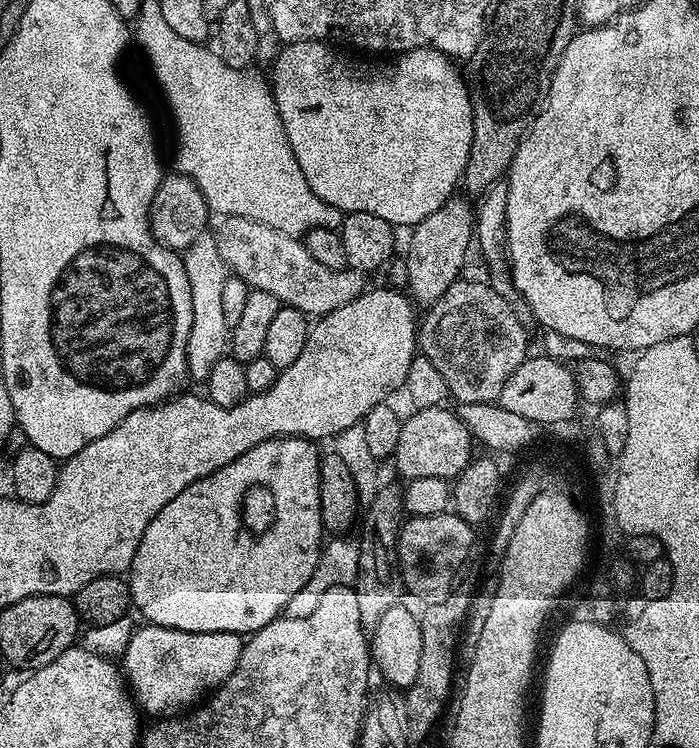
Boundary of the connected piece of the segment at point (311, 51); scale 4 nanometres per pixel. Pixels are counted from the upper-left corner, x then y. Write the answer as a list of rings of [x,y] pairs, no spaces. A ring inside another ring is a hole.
[[[307,40],[306,42],[285,43],[271,61],[272,76],[270,87],[272,97],[278,106],[278,114],[282,118],[282,126],[286,130],[286,138],[294,150],[294,158],[298,158],[298,166],[302,166],[302,174],[306,174],[306,182],[310,182],[310,190],[322,198],[330,206],[342,213],[365,212],[375,214],[378,218],[386,218],[394,226],[408,224],[415,226],[422,218],[430,218],[442,202],[446,202],[457,191],[470,158],[472,145],[472,107],[468,97],[468,86],[455,63],[449,57],[434,51],[433,48],[415,48],[409,52],[401,52],[391,58],[380,58],[377,64],[363,64],[360,60],[351,60],[343,56],[331,43],[323,40]]]

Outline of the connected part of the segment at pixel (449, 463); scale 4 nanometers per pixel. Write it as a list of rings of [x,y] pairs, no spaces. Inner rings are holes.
[[[447,406],[418,408],[403,417],[402,434],[398,434],[398,446],[394,465],[404,475],[405,481],[414,478],[442,478],[451,481],[474,458],[474,439],[457,413]]]

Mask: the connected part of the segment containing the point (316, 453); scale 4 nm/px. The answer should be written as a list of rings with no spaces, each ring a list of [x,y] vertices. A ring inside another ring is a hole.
[[[277,436],[274,440],[267,440],[234,458],[226,466],[214,470],[206,478],[186,486],[178,498],[166,502],[162,510],[146,526],[146,534],[142,534],[142,542],[138,542],[138,550],[134,554],[134,562],[127,573],[128,589],[132,592],[132,602],[135,611],[140,611],[149,624],[157,624],[163,628],[177,628],[183,632],[239,632],[251,634],[262,630],[271,620],[277,619],[283,613],[284,607],[310,582],[310,574],[318,566],[322,539],[325,535],[324,524],[320,521],[320,503],[318,502],[318,470],[320,469],[321,449],[313,441],[303,436]]]

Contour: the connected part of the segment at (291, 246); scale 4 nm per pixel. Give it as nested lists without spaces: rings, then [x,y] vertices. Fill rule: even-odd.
[[[225,215],[221,220],[214,235],[218,254],[222,254],[229,273],[242,278],[249,289],[274,294],[281,305],[302,310],[309,318],[319,318],[338,310],[338,306],[346,306],[346,302],[354,302],[366,290],[365,273],[349,267],[330,270],[330,266],[321,266],[310,258],[303,239],[291,232],[274,230],[248,216]]]

